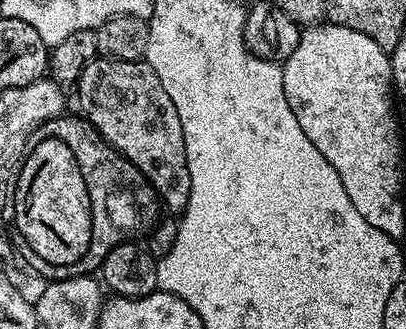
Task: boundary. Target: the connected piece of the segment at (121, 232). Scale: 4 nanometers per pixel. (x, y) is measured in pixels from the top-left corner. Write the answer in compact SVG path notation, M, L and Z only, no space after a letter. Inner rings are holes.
M65 113L57 115L55 119L48 119L32 130L30 137L26 137L24 146L25 152L29 152L43 139L61 139L66 149L74 153L74 161L78 161L78 169L82 169L82 181L86 181L86 193L90 197L92 210L90 245L77 263L54 265L37 262L35 264L37 273L45 275L45 280L48 281L69 279L75 275L92 275L95 267L96 270L103 268L104 258L110 253L110 249L139 240L141 238L139 235L147 236L162 215L160 197L152 187L152 182L125 155L121 155L111 143L106 142L87 119L76 115Z

